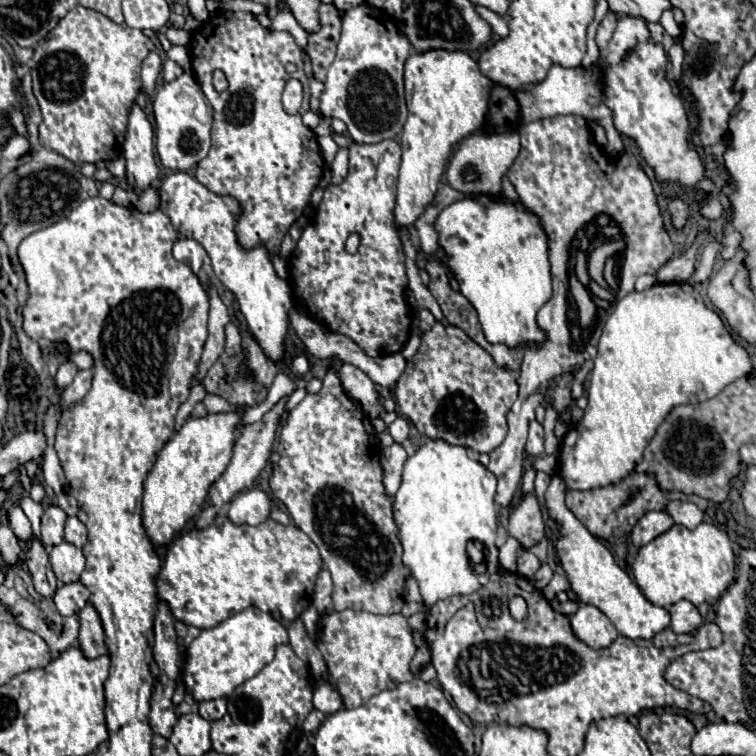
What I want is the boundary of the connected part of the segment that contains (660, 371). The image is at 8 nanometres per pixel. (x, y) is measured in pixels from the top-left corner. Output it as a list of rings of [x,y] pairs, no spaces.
[[[658,282],[642,292],[630,292],[620,300],[604,326],[588,386],[588,406],[584,410],[584,418],[564,438],[558,456],[558,474],[566,480],[568,490],[592,490],[620,482],[642,460],[644,448],[674,406],[710,400],[728,384],[750,372],[752,360],[748,352],[732,338],[720,316],[704,304],[694,286],[688,282]]]

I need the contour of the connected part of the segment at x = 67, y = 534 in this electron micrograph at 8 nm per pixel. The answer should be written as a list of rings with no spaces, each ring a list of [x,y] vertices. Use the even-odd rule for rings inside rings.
[[[76,516],[68,518],[66,528],[64,528],[64,538],[66,538],[66,542],[74,544],[76,548],[82,548],[82,546],[86,544],[86,538],[88,538],[86,526],[84,526]]]

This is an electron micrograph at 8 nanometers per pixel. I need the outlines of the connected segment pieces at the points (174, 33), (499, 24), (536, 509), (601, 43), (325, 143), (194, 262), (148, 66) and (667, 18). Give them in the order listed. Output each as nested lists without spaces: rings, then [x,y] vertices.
[[[168,28],[166,30],[166,38],[168,38],[172,44],[188,46],[188,42],[190,42],[190,32],[184,30],[184,28]]]
[[[478,6],[478,12],[480,12],[480,16],[492,26],[492,30],[494,30],[500,38],[508,36],[508,24],[506,24],[506,20],[504,20],[502,16],[498,16],[496,12],[492,12],[492,10],[484,8],[484,6]]]
[[[534,492],[524,494],[522,500],[514,506],[508,520],[508,530],[510,536],[522,542],[522,548],[536,544],[544,536],[544,518]]]
[[[608,12],[608,16],[604,18],[604,22],[598,26],[598,32],[596,32],[596,44],[600,50],[606,50],[610,38],[612,38],[612,32],[616,28],[616,14],[614,12]]]
[[[324,136],[324,138],[318,138],[318,144],[322,148],[322,156],[324,156],[324,162],[326,162],[326,168],[332,166],[332,160],[338,152],[338,144],[330,138],[330,136]]]
[[[178,238],[174,244],[174,258],[188,264],[194,272],[202,268],[206,255],[206,250],[192,238]]]
[[[150,52],[150,56],[142,62],[142,92],[144,94],[148,94],[148,96],[154,94],[160,70],[162,70],[160,56],[156,52]]]
[[[666,10],[663,12],[660,20],[661,25],[668,33],[668,35],[672,36],[674,41],[679,41],[681,39],[681,29],[674,20],[673,10]]]

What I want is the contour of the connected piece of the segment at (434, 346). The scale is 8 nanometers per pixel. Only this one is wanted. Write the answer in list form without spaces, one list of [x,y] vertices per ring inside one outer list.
[[[436,322],[430,330],[422,332],[420,338],[422,344],[418,352],[408,360],[404,374],[396,384],[394,394],[400,412],[418,428],[420,434],[432,440],[444,440],[448,444],[464,446],[478,454],[482,452],[490,454],[504,442],[504,436],[508,432],[506,414],[510,412],[518,396],[516,380],[520,378],[520,372],[510,368],[500,368],[484,348],[480,348],[464,330],[456,326],[444,326],[442,322]]]

